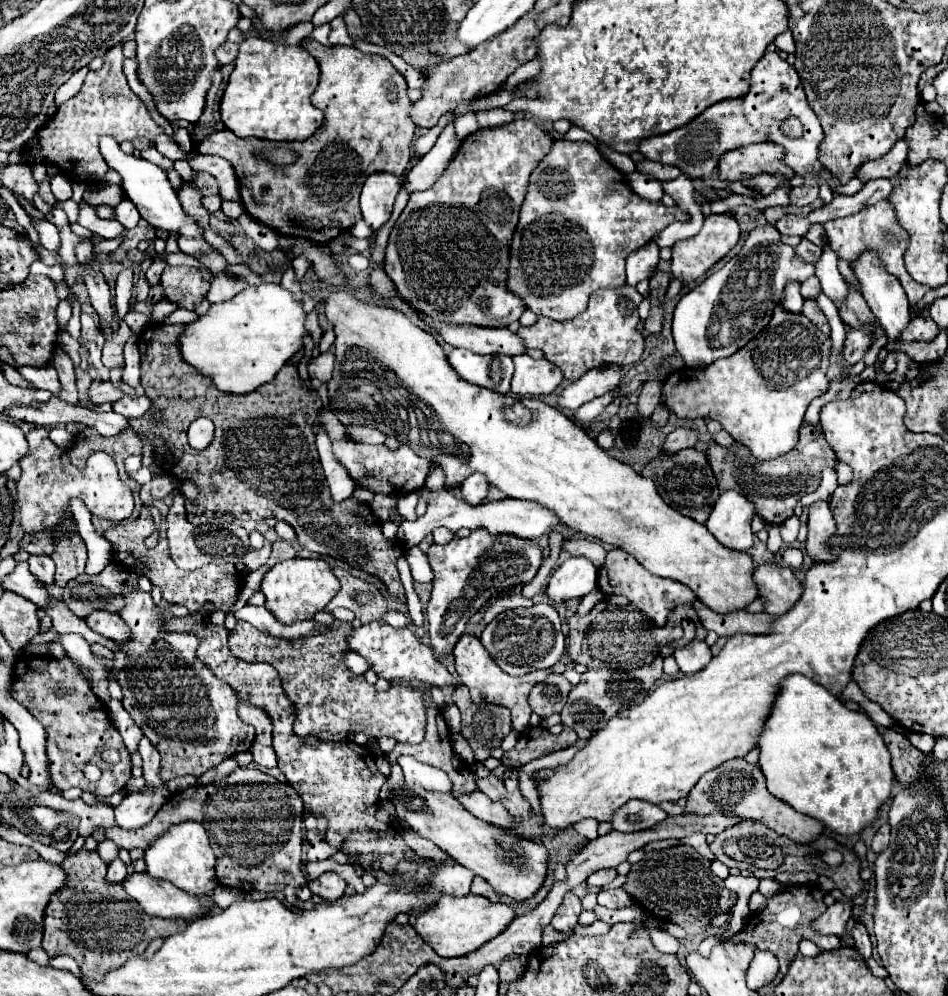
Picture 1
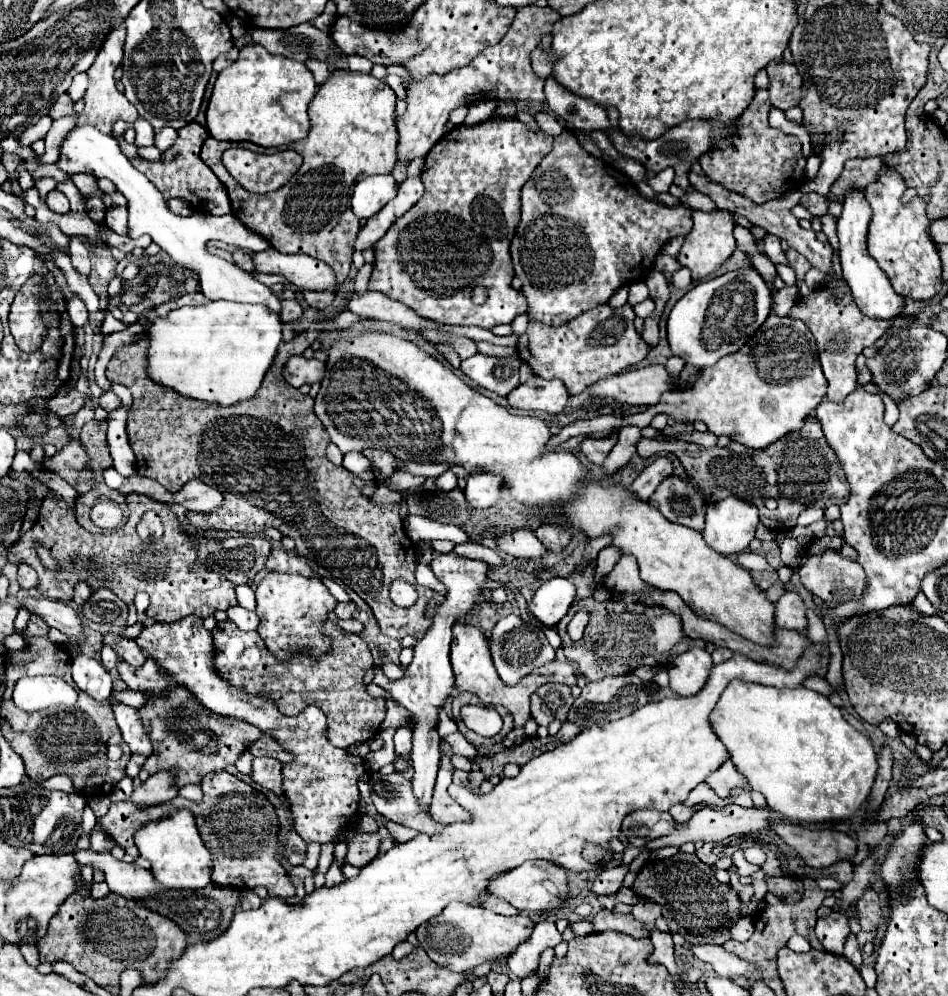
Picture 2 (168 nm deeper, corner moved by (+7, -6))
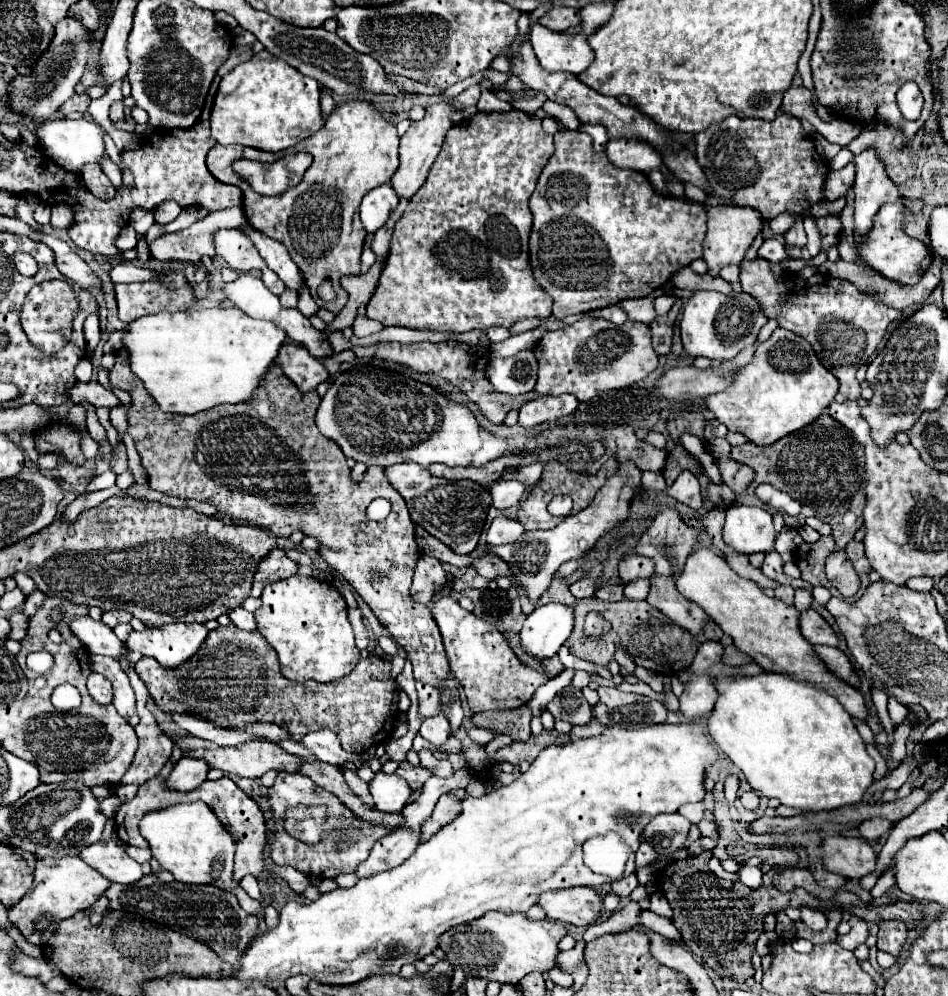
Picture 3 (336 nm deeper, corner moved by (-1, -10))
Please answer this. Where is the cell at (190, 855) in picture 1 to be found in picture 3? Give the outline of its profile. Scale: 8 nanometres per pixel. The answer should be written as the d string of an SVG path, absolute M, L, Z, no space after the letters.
M189 802L189 804L179 804L179 806L169 806L169 808L163 808L163 810L153 810L153 812L149 812L147 816L143 816L143 820L141 820L141 824L139 824L139 830L141 830L141 836L149 842L149 848L151 848L151 852L153 852L153 858L165 868L165 870L169 870L173 876L175 876L175 880L179 880L179 882L185 882L185 884L209 884L209 882L213 882L213 886L217 886L217 888L233 888L233 886L239 886L239 880L235 880L233 878L233 854L235 854L235 840L231 838L231 834L227 834L227 828L219 822L219 818L215 818L215 814L213 814L213 810L205 804L205 802Z

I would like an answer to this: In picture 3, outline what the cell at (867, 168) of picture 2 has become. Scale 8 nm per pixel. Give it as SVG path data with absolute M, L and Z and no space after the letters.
M847 164L841 170L831 170L825 178L825 184L823 184L825 198L837 200L839 196L847 194L847 190L853 186L853 178L855 178L855 166L853 164Z

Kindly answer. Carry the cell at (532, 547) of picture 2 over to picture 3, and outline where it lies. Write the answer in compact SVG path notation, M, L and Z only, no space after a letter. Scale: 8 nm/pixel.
M499 516L491 522L491 528L487 532L487 544L499 546L499 544L511 544L519 536L523 536L525 528L517 520L511 520L507 516Z

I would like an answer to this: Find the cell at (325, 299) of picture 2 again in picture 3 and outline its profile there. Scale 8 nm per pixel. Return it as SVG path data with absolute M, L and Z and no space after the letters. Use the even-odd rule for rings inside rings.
M357 100L337 106L317 134L303 142L297 142L291 150L285 150L285 154L309 152L313 156L313 164L305 172L303 180L289 192L283 192L279 196L255 194L255 190L251 190L251 186L243 182L243 178L239 178L231 168L231 164L241 158L273 162L281 158L283 152L269 154L243 146L217 144L207 154L207 166L219 182L233 184L243 190L243 210L249 224L287 248L291 260L299 266L303 282L309 288L317 306L337 314L349 298L347 292L341 288L339 278L361 272L361 250L367 236L361 220L357 220L361 198L369 190L391 180L391 176L399 168L397 150L397 128L379 110L375 110L373 104ZM325 280L331 280L337 292L337 300L333 302L323 302L317 296L317 286Z

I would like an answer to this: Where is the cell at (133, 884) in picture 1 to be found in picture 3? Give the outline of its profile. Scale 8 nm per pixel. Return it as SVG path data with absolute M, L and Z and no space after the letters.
M117 834L109 840L95 842L79 852L79 856L99 874L119 884L133 884L141 878L141 864L137 864L123 848Z

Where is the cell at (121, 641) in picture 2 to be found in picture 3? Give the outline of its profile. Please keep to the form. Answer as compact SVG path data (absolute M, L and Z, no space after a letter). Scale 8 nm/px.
M219 626L211 630L203 642L203 646L189 658L187 664L177 666L175 670L167 670L165 666L159 666L155 658L141 658L135 664L135 672L139 678L145 682L151 698L155 704L165 712L177 712L177 714L195 714L201 718L207 718L215 722L215 726L221 728L239 728L247 724L257 724L257 722L267 722L267 724L277 724L287 734L295 740L301 742L301 738L309 732L329 728L333 730L345 752L355 752L363 754L369 750L373 744L383 744L391 738L393 734L393 722L397 720L397 702L399 702L399 688L395 680L391 678L391 660L389 658L377 658L369 656L369 660L361 660L351 674L333 680L333 682L291 682L287 680L281 670L279 670L279 658L275 650L267 644L267 640L257 632L245 632L239 630L237 626Z

